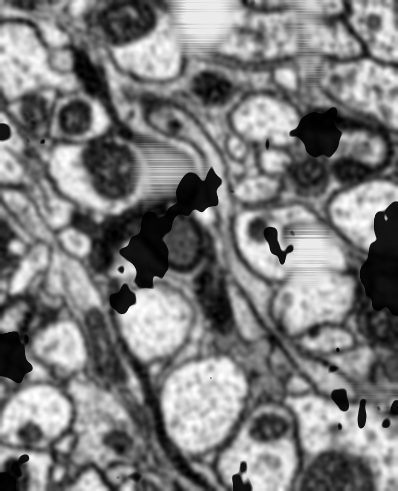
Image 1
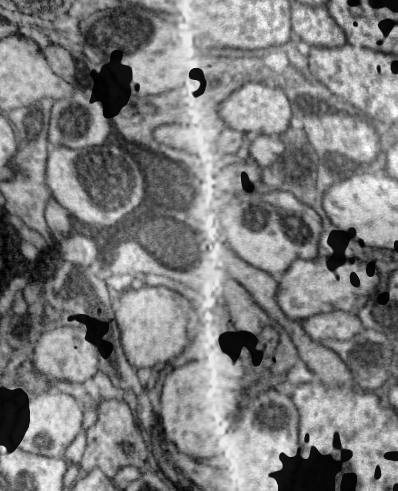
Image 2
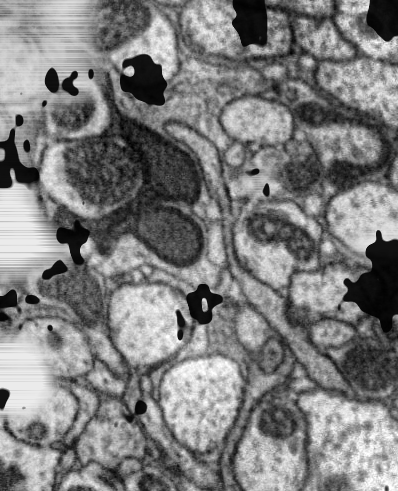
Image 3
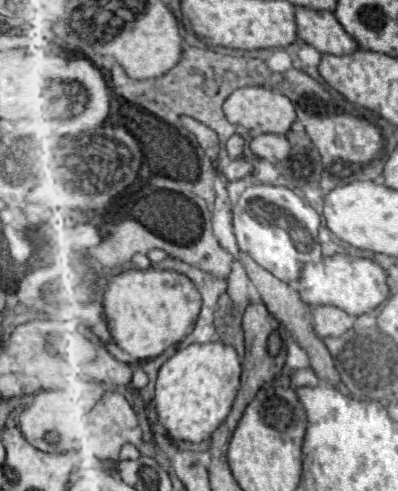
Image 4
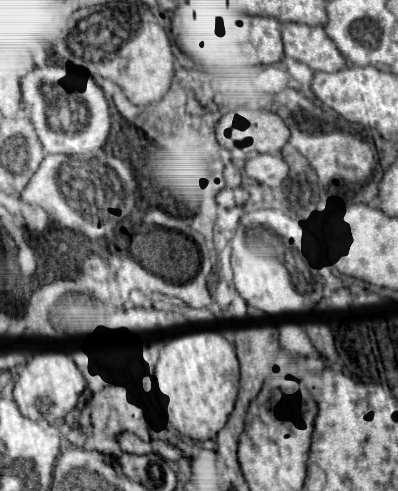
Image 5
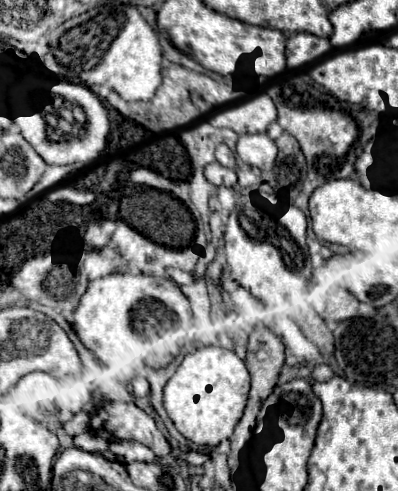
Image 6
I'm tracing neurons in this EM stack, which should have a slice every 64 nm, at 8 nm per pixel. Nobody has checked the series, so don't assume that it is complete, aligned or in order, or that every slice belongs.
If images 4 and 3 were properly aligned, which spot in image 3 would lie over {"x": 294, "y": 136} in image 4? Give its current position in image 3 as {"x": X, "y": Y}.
{"x": 291, "y": 146}

